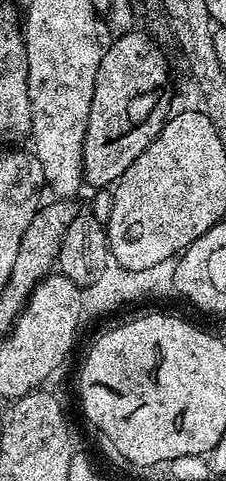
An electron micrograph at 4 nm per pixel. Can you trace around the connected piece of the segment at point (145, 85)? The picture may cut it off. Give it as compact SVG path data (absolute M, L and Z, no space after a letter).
M129 30L115 35L114 41L105 45L100 66L96 70L96 86L92 90L92 106L88 110L88 126L84 134L82 154L82 178L95 189L110 188L144 154L144 150L158 137L171 115L170 108L170 64L162 48L146 32Z

